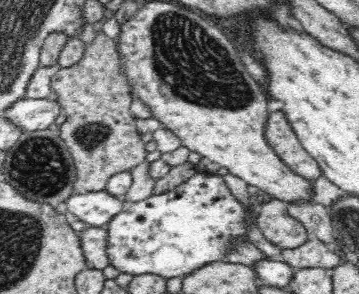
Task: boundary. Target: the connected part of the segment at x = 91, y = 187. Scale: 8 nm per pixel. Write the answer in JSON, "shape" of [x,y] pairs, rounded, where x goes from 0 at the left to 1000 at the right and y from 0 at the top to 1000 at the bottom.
{"shape":[[[270,109],[262,143],[234,150],[234,177],[223,204],[189,231],[167,231],[139,265],[145,310],[162,323],[159,350],[167,354],[170,381],[184,391],[184,415],[167,429],[170,483],[189,500],[189,524],[201,527],[203,578],[212,605],[201,619],[201,653],[240,660],[290,650],[295,622],[320,592],[362,582],[376,565],[396,558],[409,514],[404,483],[390,473],[393,452],[379,435],[379,398],[362,384],[368,323],[357,313],[359,286],[337,265],[326,238],[323,153],[312,129],[287,109]]]}

